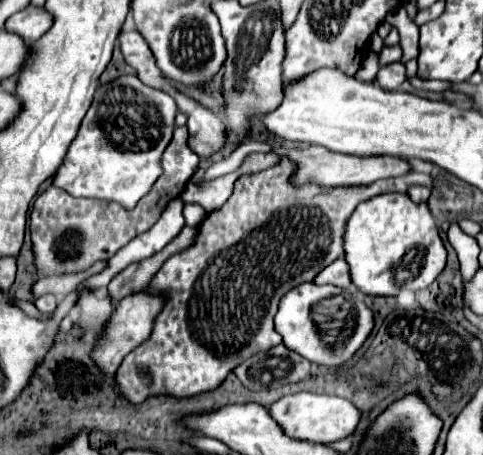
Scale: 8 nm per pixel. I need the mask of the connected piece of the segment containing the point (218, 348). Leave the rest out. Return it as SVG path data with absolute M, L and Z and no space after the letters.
M283 158L269 170L241 176L235 182L235 192L231 198L219 210L213 210L205 216L197 230L195 242L165 260L159 272L151 278L143 292L165 296L163 310L153 324L151 336L123 358L115 374L121 396L129 398L129 404L141 404L141 400L147 400L149 396L189 398L219 388L227 374L235 370L243 360L255 352L281 344L281 336L277 336L273 328L279 300L297 284L311 282L323 268L343 256L345 218L355 210L359 202L369 200L375 194L407 192L407 188L415 184L433 189L433 178L419 172L377 180L369 186L317 188L317 184L309 182L295 186L291 184L295 170L297 164L293 164L289 158Z

